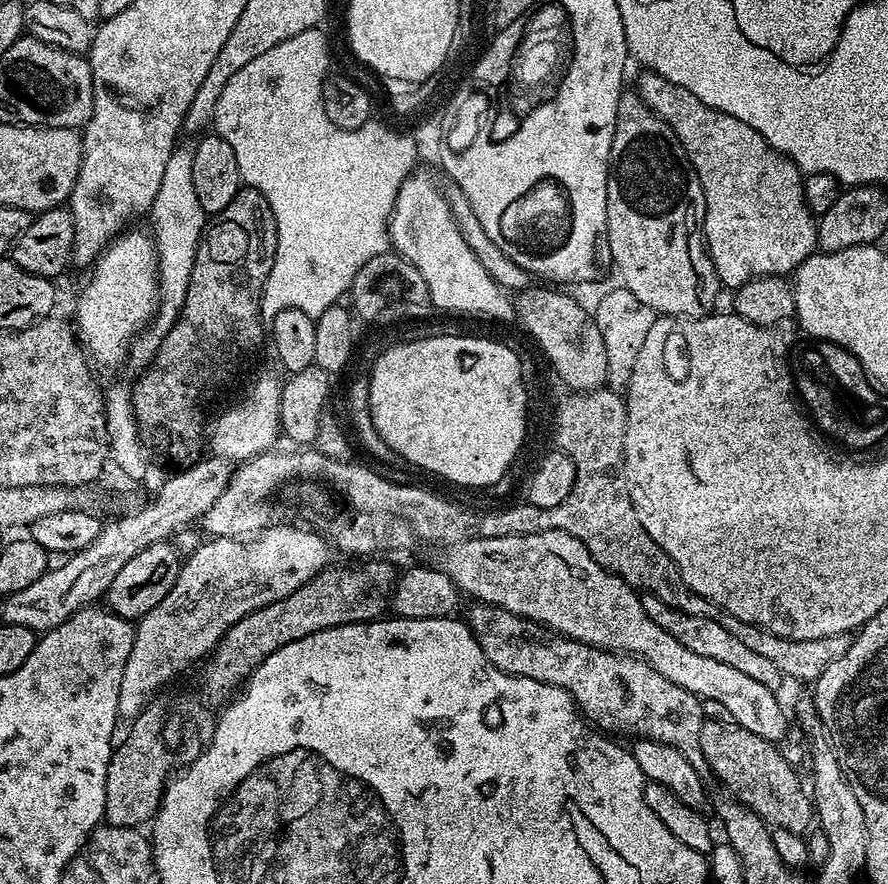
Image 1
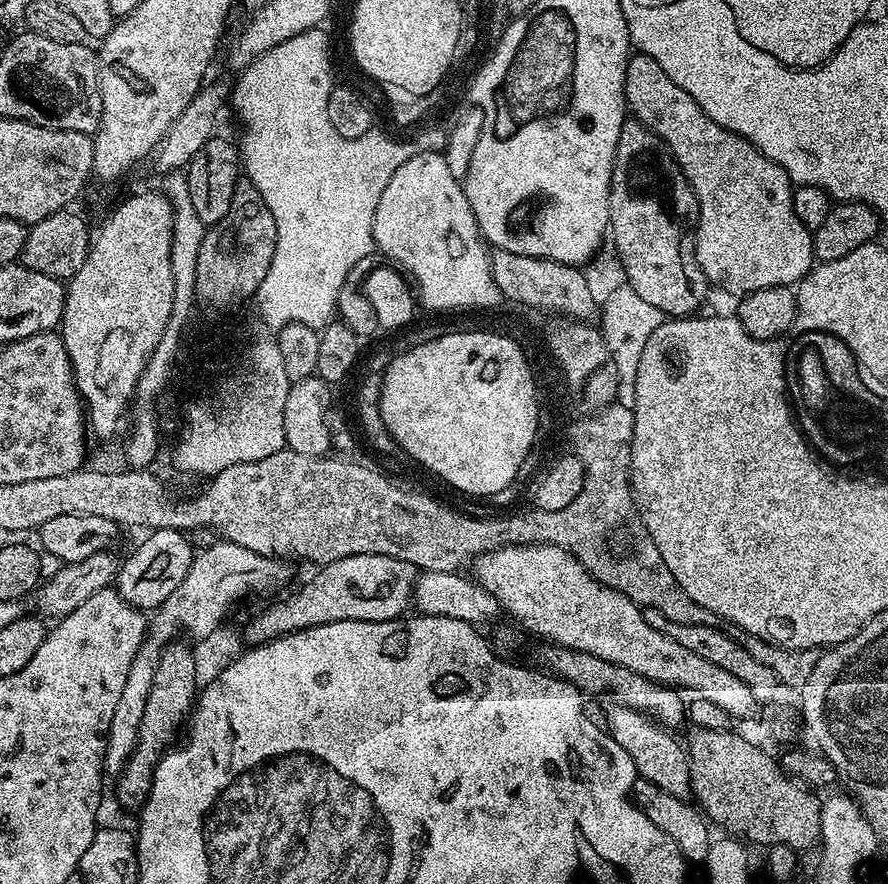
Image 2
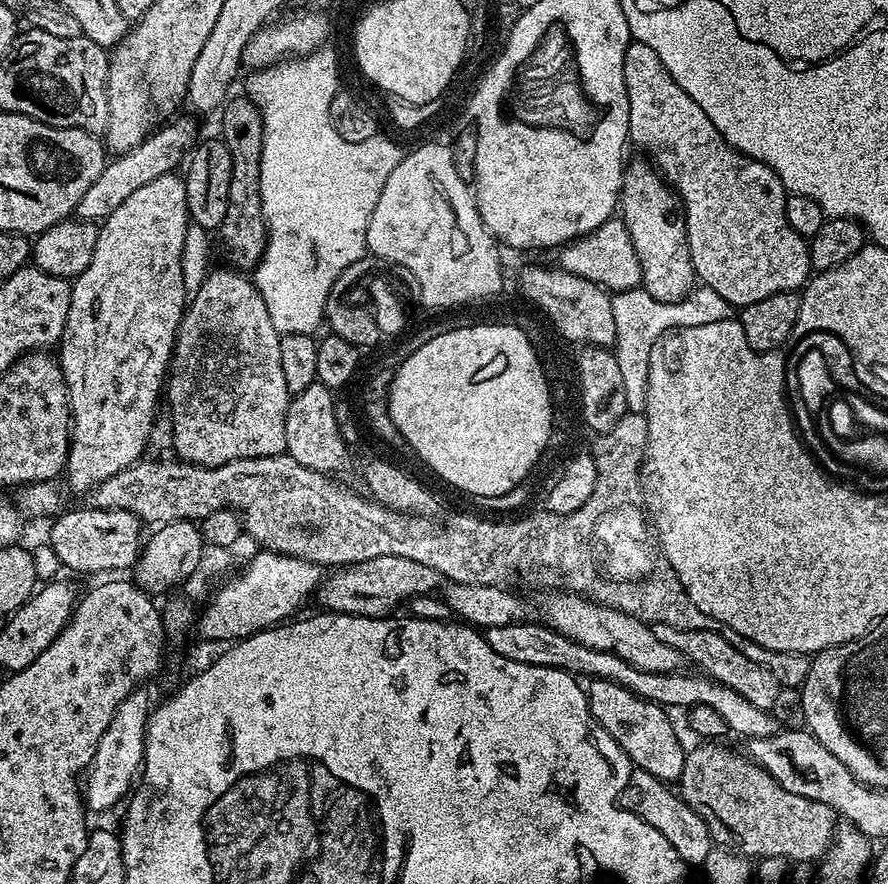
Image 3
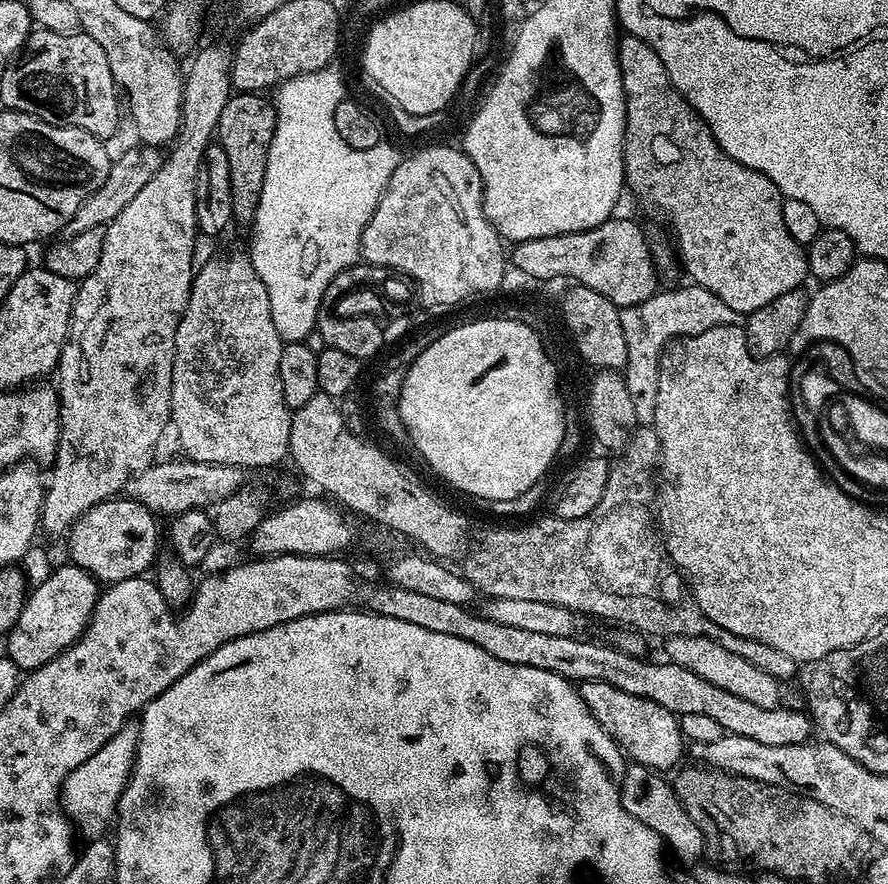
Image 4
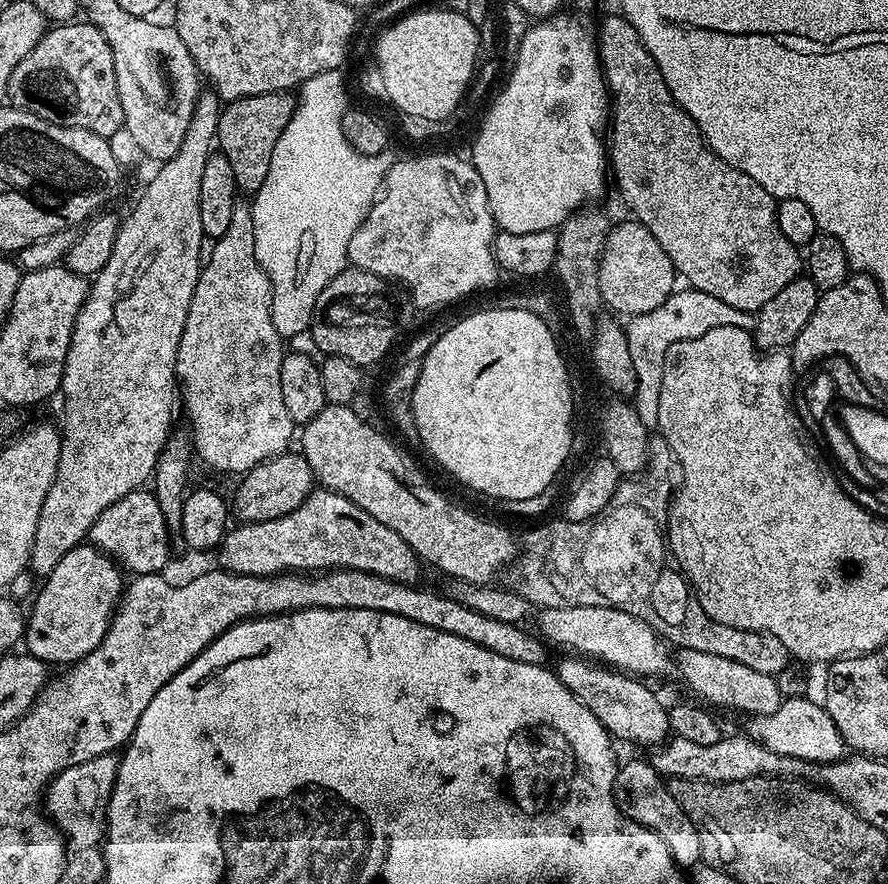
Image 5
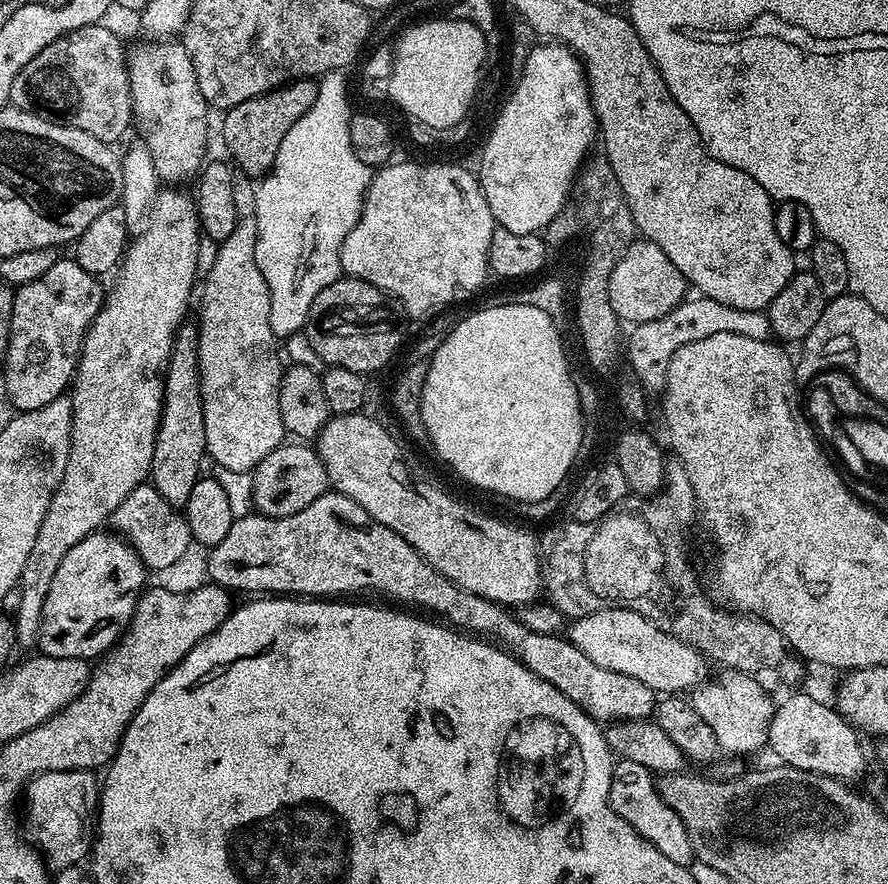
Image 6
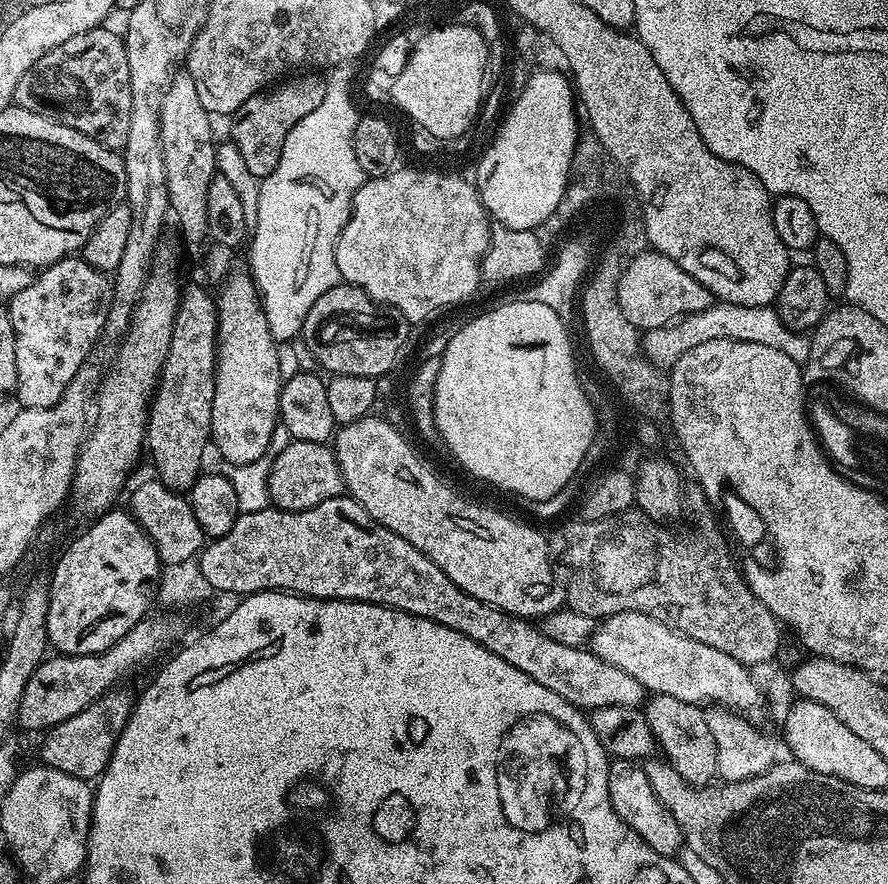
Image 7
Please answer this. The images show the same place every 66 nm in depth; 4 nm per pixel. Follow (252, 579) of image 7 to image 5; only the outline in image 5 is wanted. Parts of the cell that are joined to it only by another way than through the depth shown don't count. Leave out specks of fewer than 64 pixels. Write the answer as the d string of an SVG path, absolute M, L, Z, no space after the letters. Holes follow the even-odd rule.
M323 486L311 491L296 510L284 517L257 524L241 523L233 527L219 545L219 552L220 560L224 563L221 565L227 571L236 572L240 576L279 576L286 572L315 574L345 568L415 585L419 581L420 568L422 569L422 561L416 551L401 536L394 534L390 526L382 526L382 522L378 522L378 518L370 518L370 514L366 514L362 506L354 506L354 502L345 500L342 494L329 492ZM584 658L572 659L576 660L564 660L555 665L555 674L580 699L582 706L602 722L609 736L628 744L641 744L647 750L655 749L669 739L668 708L644 685L647 683L618 670L593 666Z

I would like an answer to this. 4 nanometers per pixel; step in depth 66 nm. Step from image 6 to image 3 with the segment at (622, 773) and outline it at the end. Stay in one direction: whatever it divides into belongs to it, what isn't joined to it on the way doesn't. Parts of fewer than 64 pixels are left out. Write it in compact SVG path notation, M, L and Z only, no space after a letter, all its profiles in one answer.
M633 767L630 778L620 795L620 802L626 810L642 818L646 826L654 826L654 830L658 830L658 834L662 834L662 838L666 838L666 842L670 842L670 846L678 850L685 865L703 866L706 862L706 854L710 854L710 850L714 847L710 830L706 822L698 818L696 811L680 797L679 791L672 789L671 792L668 788L671 787L665 781L654 778L654 774L646 774L646 770Z

